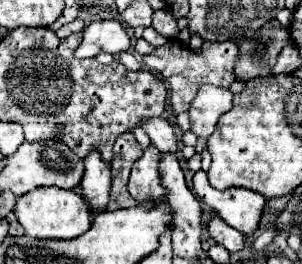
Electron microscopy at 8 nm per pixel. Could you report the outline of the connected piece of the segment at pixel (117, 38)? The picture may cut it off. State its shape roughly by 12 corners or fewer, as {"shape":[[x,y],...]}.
{"shape":[[94,21],[74,51],[76,59],[130,49],[120,21]]}

